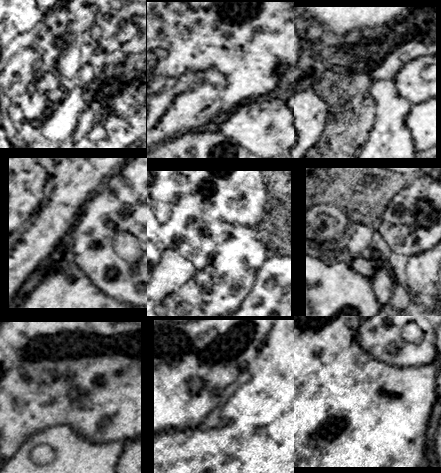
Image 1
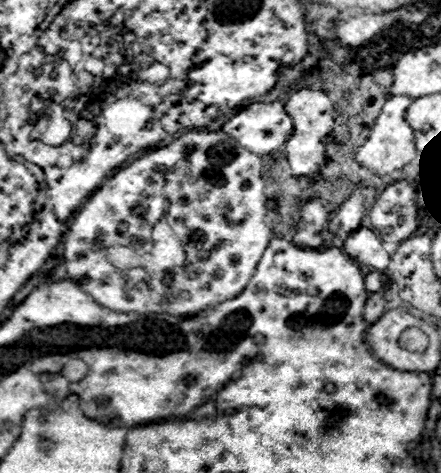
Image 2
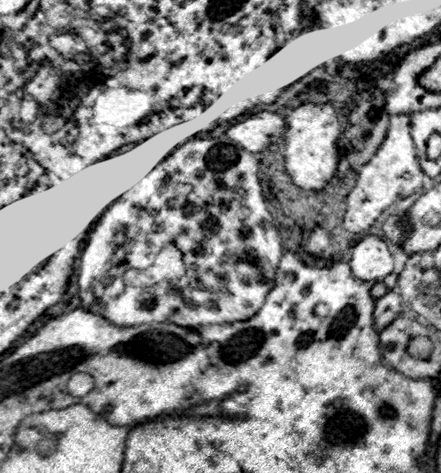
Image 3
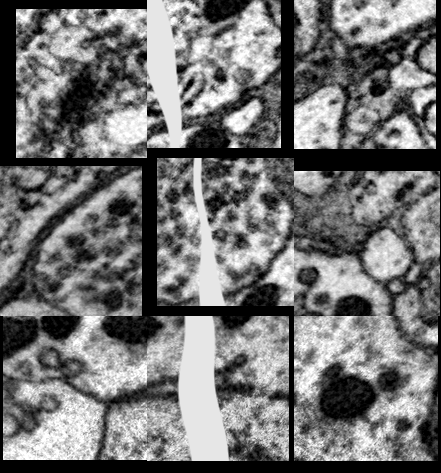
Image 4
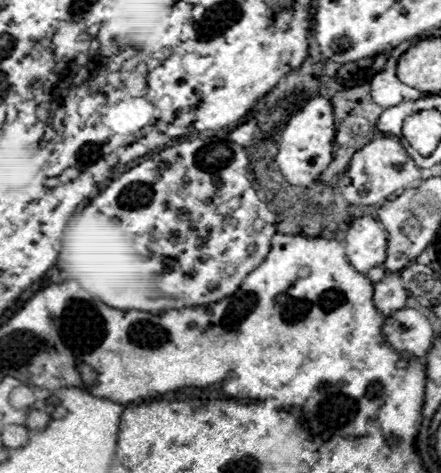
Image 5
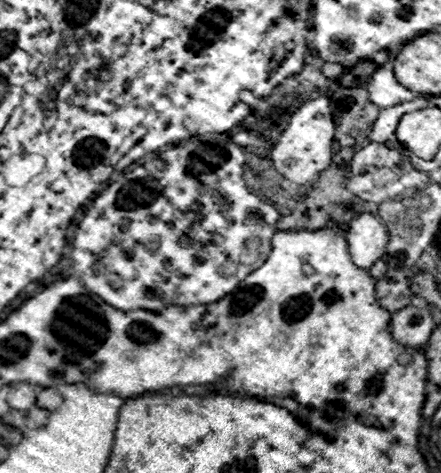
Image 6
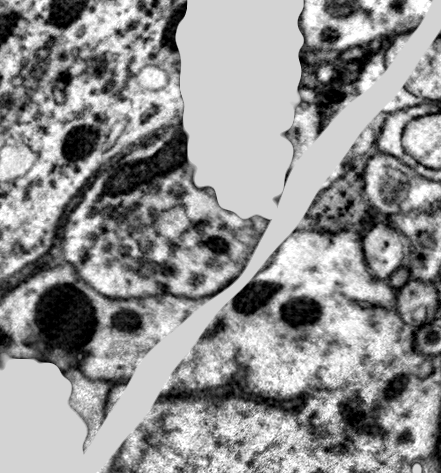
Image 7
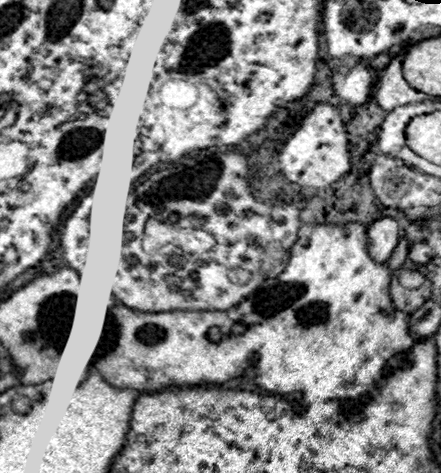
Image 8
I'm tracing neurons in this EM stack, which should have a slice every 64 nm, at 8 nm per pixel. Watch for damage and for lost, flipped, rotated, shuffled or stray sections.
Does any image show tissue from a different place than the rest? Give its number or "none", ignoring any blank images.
none

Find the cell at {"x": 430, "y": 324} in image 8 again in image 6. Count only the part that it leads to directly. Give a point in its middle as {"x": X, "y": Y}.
{"x": 413, "y": 327}

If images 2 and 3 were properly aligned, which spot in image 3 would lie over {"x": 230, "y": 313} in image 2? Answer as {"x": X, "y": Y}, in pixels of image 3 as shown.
{"x": 241, "y": 335}

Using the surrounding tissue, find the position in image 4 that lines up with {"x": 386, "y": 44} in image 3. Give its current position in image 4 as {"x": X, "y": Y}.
{"x": 396, "y": 25}

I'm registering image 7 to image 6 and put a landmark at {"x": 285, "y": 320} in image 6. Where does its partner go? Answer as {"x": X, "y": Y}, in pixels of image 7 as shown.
{"x": 289, "y": 323}

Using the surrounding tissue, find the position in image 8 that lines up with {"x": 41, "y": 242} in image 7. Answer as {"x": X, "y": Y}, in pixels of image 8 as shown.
{"x": 36, "y": 246}

